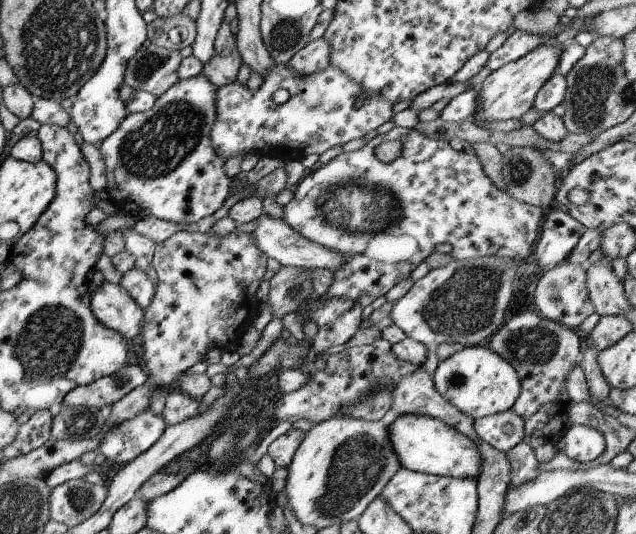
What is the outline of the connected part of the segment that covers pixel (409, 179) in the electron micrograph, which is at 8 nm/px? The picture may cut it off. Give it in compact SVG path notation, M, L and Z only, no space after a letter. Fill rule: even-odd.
M393 127L389 133L376 135L358 150L342 152L331 159L326 165L316 165L311 170L304 173L302 178L300 178L297 184L292 188L292 191L294 196L290 198L288 204L282 207L281 220L300 237L303 237L309 242L318 244L328 251L333 251L345 259L343 265L339 269L331 271L333 272L333 279L330 282L329 288L321 296L320 294L314 293L313 296L310 296L310 299L307 299L304 302L304 304L296 308L298 313L306 315L314 308L312 304L317 302L320 298L324 300L347 299L358 302L361 296L370 296L372 300L374 300L374 298L378 299L378 296L382 297L382 294L386 294L394 284L406 280L408 274L415 270L416 266L423 262L427 255L433 252L433 248L436 244L449 244L452 250L450 250L447 257L451 257L456 261L466 261L481 257L497 257L498 259L513 261L514 263L529 261L533 258L532 251L534 242L536 242L542 216L544 216L544 210L539 207L531 206L527 203L518 203L506 192L498 191L488 181L488 178L485 178L480 162L474 154L468 154L468 152L462 152L462 150L457 152L450 148L446 140L430 139L423 136L421 133L418 133L415 129L406 129L403 127ZM385 140L397 140L400 142L400 156L398 156L396 160L392 160L392 162L381 162L373 155L374 148Z

